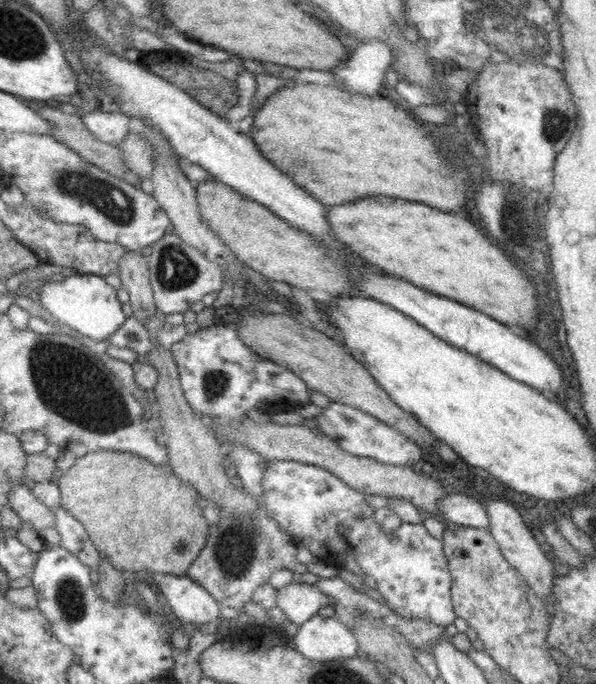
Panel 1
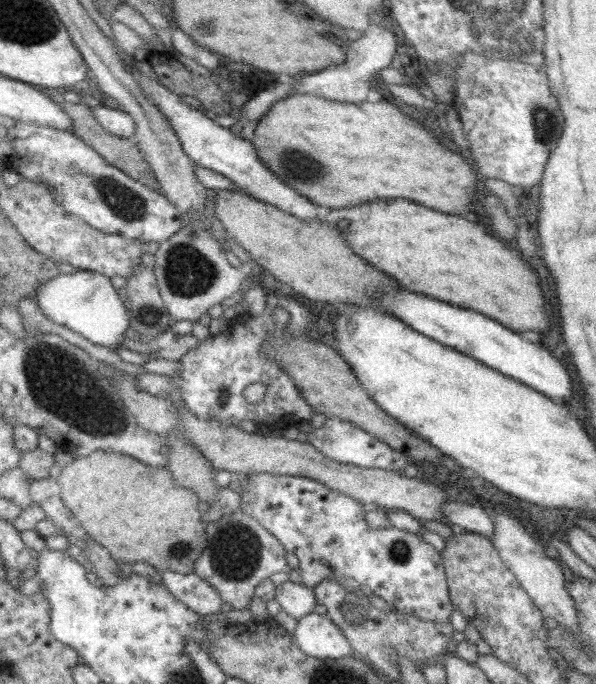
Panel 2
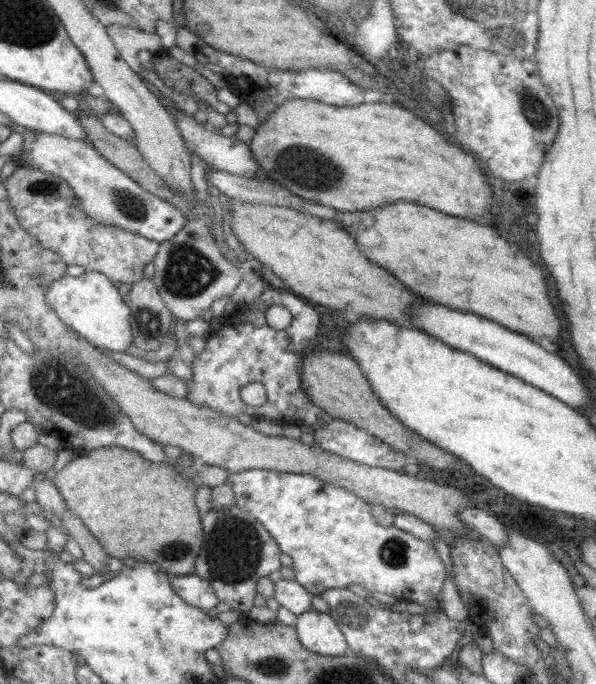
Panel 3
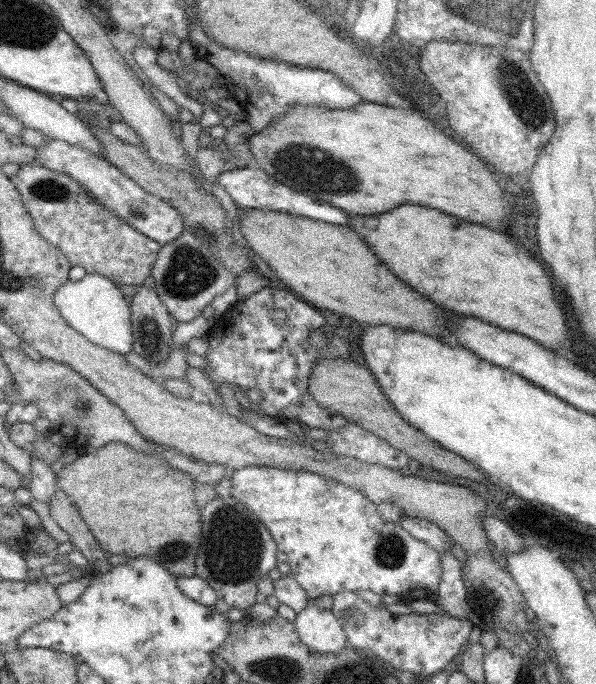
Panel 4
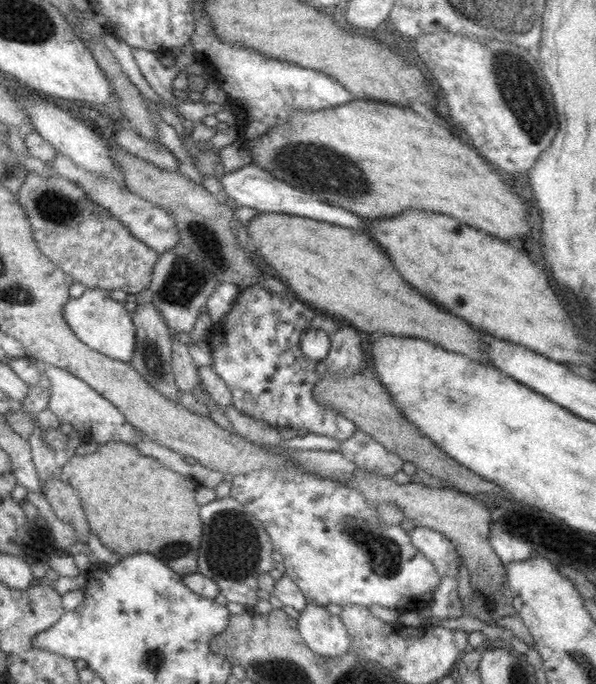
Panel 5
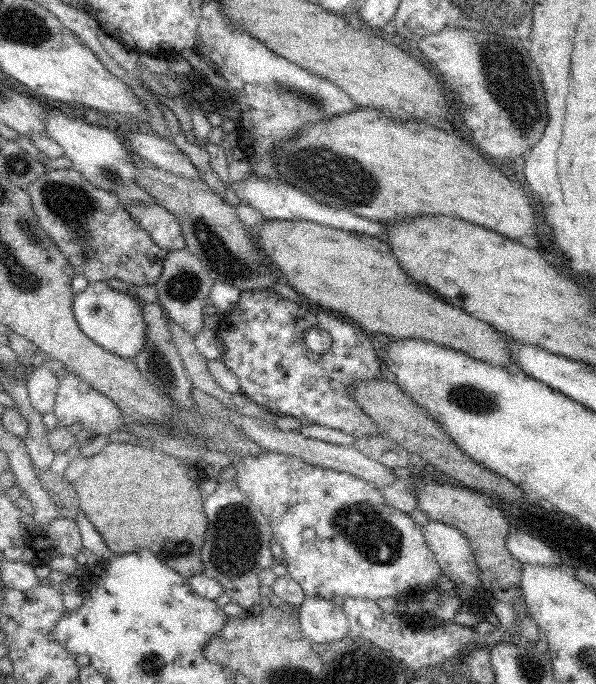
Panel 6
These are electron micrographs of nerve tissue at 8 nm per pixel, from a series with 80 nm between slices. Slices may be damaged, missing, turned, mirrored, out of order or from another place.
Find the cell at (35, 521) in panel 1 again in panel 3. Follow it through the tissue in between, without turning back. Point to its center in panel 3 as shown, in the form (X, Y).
(13, 479)

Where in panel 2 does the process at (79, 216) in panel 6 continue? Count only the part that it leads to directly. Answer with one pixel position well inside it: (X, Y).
(58, 236)

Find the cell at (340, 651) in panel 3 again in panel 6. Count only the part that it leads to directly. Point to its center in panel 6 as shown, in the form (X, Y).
(320, 622)

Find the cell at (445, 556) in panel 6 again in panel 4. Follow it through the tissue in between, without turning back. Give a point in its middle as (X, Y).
(420, 529)

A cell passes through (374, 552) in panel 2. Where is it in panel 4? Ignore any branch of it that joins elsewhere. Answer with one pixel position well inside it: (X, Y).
(335, 542)

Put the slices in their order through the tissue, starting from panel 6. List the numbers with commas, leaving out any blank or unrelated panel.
6, 5, 4, 3, 2, 1

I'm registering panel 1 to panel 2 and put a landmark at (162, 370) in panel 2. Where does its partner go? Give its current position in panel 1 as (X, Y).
(158, 360)

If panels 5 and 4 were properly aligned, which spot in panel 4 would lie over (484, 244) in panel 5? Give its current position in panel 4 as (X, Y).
(483, 239)

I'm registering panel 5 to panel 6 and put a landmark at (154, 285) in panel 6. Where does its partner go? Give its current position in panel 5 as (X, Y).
(151, 292)

